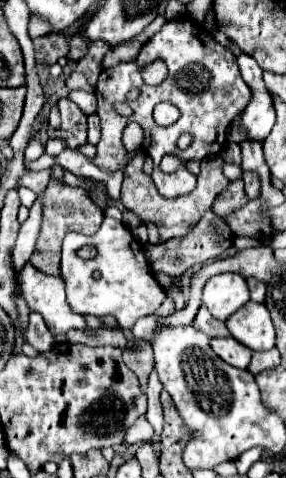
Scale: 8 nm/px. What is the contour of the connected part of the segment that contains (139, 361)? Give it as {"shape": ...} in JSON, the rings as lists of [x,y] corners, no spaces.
{"shape":[[[147,343],[139,345],[139,347],[141,347],[139,351],[131,351],[131,353],[125,351],[123,353],[123,361],[139,377],[141,385],[147,385],[145,381],[147,381],[151,369],[153,369],[153,349]]]}

